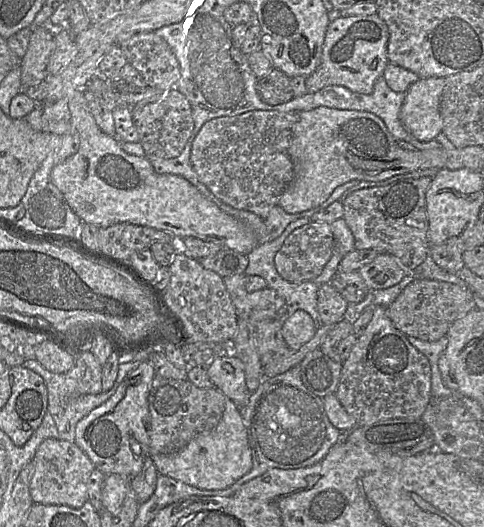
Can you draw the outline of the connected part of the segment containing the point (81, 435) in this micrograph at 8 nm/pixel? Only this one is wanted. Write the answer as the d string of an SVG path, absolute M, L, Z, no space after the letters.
M144 361L125 377L107 401L77 423L74 443L90 458L95 469L105 475L115 473L132 479L150 456L148 395L155 375L152 363Z

